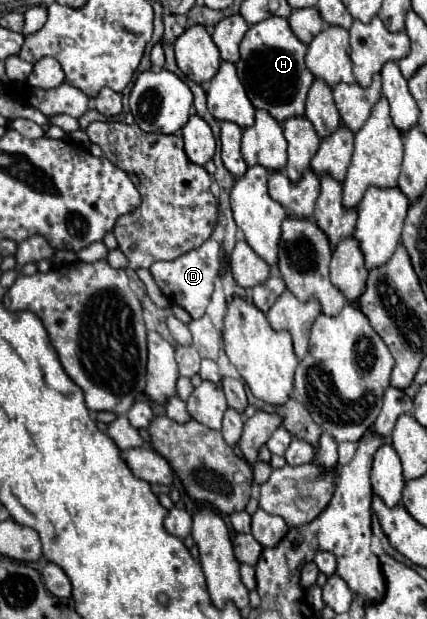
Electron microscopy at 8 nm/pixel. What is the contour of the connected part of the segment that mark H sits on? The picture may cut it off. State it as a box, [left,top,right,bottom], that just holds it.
[236,16,314,122]

